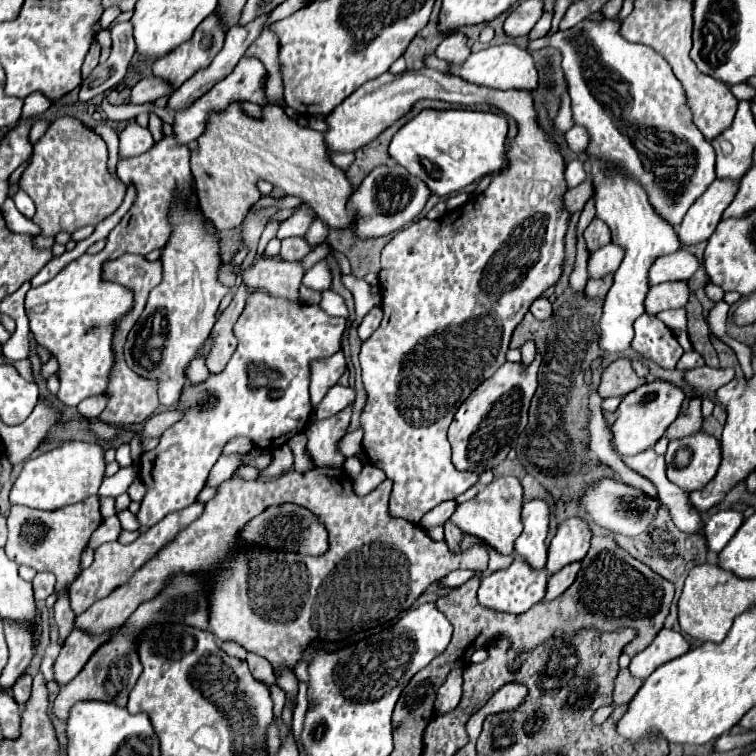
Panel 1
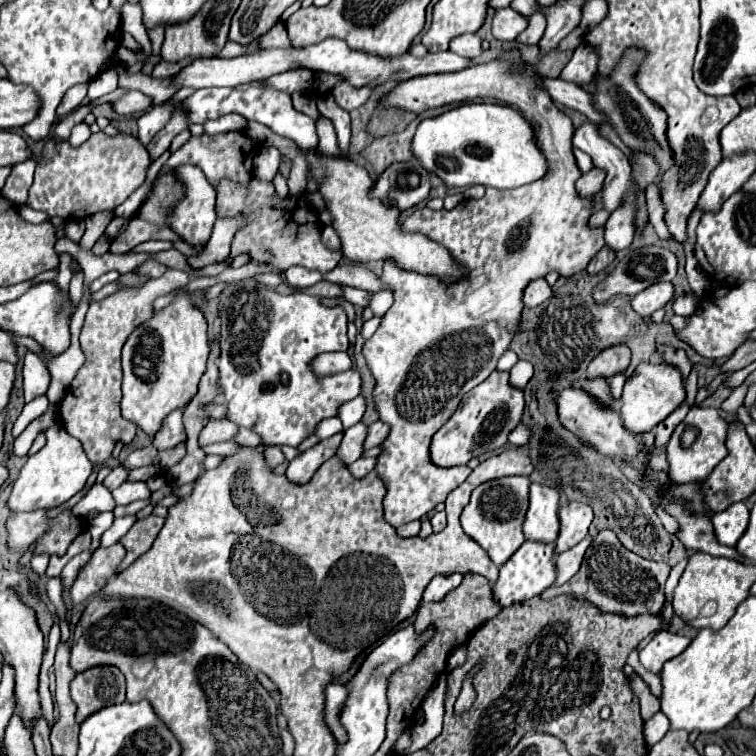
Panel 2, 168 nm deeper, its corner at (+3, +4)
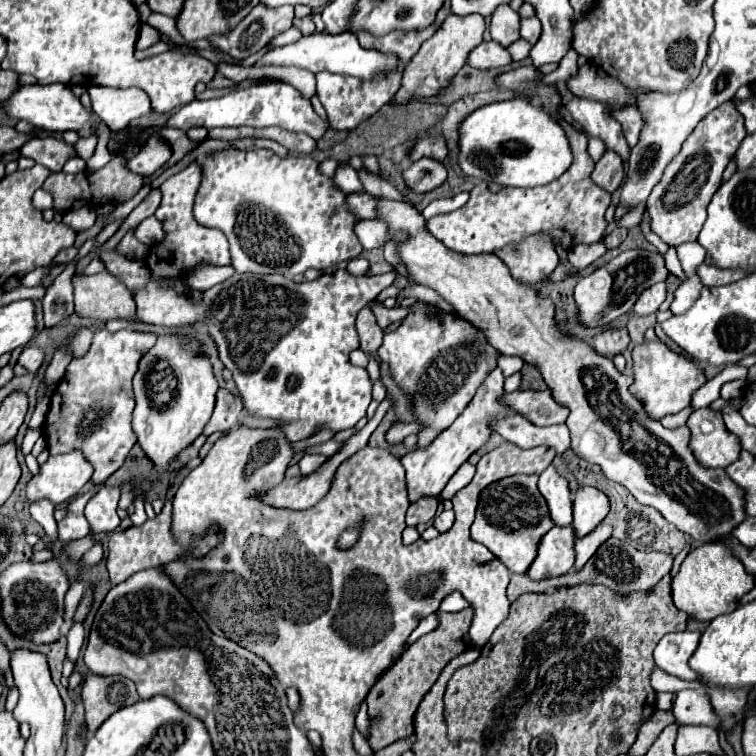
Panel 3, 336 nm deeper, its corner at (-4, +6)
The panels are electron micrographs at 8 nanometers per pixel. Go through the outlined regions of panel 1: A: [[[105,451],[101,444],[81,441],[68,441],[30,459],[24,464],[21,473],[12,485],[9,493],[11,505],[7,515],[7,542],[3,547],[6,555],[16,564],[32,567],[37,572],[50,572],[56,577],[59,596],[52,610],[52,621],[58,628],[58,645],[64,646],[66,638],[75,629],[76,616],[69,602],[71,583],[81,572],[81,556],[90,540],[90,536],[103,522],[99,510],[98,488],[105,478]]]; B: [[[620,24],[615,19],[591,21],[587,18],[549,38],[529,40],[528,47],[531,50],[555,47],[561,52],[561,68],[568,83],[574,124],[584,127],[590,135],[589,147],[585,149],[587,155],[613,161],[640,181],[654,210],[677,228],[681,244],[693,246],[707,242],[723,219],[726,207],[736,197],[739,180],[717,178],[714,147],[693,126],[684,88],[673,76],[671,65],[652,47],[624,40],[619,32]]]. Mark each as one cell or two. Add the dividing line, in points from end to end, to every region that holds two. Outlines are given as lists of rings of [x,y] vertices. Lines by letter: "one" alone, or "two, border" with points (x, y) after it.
A: two, border (96, 495), (92, 494), (53, 510), (31, 508), (23, 504), (12, 505)
B: two, border (717, 178), (687, 209), (678, 228)

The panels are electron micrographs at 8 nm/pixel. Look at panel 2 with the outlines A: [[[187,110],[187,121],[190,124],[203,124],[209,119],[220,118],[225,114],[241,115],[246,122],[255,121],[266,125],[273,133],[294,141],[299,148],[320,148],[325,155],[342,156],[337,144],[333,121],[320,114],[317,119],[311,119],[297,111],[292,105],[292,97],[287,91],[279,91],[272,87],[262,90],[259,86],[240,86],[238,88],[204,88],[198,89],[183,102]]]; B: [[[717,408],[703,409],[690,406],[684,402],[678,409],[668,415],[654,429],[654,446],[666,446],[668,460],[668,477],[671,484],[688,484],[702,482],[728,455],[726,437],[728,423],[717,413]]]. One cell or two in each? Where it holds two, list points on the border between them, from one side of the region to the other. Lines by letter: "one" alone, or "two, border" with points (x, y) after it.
A: two, border (314, 120), (316, 134), (317, 147)
B: two, border (690, 408), (672, 430), (666, 445)

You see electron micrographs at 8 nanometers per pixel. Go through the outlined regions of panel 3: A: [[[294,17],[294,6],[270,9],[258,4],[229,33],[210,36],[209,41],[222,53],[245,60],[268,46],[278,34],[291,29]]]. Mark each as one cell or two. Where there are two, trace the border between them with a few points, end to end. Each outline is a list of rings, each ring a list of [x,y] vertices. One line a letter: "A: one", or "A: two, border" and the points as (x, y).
A: one

